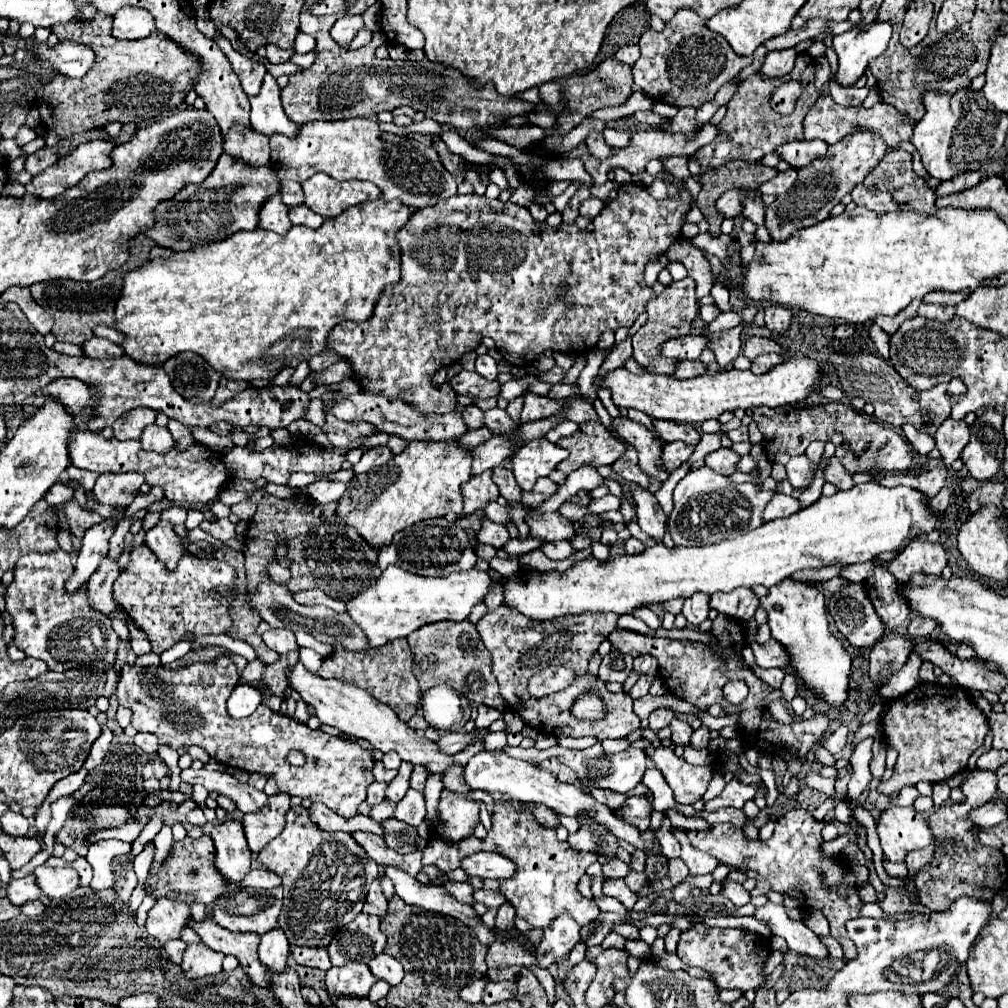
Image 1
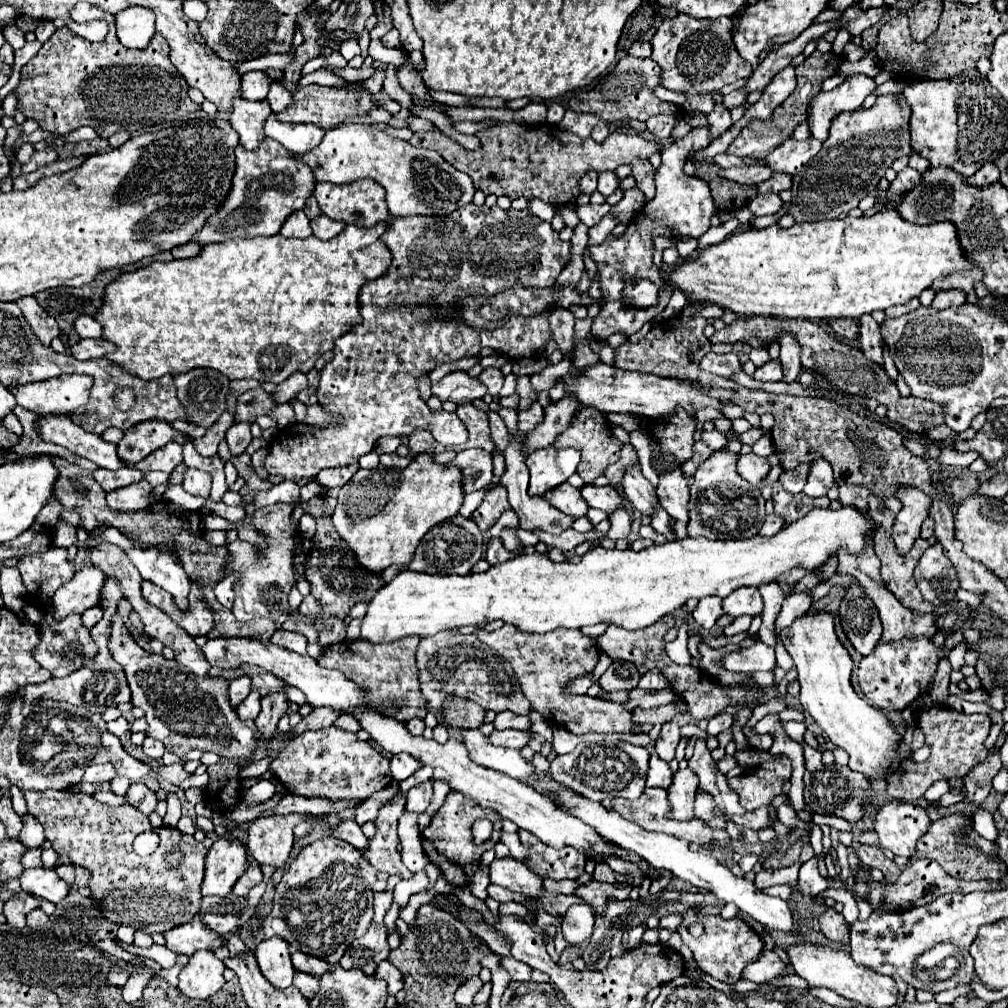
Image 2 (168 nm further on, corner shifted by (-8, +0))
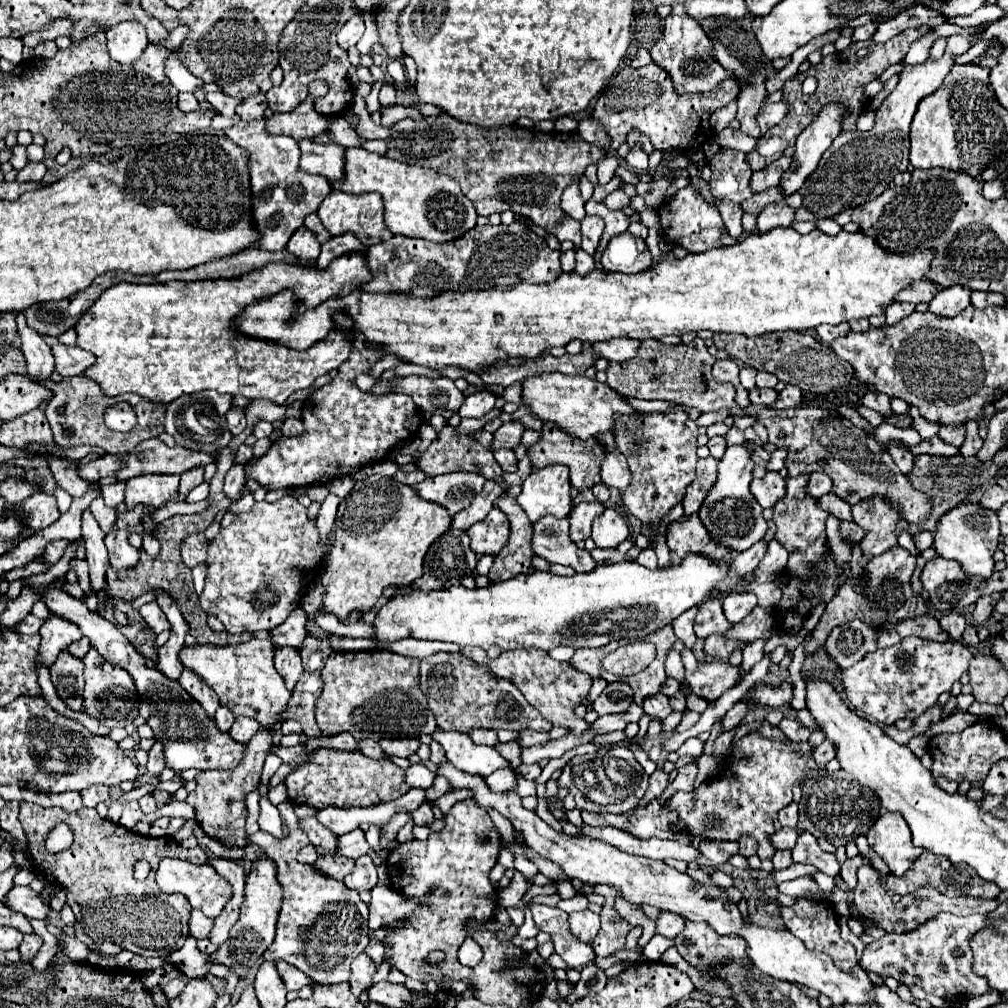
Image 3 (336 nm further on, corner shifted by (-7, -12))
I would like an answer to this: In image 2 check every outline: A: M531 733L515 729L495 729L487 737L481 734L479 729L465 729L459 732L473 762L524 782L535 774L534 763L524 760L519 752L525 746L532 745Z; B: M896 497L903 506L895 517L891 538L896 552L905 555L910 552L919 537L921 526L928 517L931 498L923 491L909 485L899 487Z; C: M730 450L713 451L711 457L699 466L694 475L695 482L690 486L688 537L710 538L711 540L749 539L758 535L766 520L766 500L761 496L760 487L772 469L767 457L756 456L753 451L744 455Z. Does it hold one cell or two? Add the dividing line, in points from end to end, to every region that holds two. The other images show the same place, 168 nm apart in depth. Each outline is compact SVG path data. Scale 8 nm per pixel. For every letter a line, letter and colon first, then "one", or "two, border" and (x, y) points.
A: two, border (488, 737), (495, 745), (515, 747), (519, 750)
B: one
C: two, border (740, 455), (737, 458), (736, 470), (747, 482), (759, 487)

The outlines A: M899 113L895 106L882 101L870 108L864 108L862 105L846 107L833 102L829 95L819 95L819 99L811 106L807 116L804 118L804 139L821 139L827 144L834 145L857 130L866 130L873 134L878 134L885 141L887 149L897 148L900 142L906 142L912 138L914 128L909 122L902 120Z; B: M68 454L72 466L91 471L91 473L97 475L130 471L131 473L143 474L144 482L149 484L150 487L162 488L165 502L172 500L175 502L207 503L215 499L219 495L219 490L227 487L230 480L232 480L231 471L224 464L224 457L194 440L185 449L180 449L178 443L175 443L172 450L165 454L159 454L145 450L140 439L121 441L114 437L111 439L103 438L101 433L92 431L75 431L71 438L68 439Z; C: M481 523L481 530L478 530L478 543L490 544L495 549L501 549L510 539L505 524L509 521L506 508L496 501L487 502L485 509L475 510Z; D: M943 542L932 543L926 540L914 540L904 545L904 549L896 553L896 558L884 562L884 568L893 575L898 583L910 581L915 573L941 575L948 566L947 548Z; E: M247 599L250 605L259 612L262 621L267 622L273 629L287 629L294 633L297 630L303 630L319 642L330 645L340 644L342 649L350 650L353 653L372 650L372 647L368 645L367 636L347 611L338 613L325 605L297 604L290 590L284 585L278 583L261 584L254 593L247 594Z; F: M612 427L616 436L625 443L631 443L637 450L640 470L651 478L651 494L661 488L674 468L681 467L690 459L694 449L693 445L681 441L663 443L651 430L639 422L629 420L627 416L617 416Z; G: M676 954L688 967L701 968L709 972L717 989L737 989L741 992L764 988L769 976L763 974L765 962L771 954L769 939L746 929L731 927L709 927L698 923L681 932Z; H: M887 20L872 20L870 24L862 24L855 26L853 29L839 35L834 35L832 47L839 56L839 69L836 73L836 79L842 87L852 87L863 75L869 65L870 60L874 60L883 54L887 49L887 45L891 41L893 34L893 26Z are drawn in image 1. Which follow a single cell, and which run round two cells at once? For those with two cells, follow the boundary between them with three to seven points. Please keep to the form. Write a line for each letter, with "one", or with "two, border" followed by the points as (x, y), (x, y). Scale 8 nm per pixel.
A: one
B: one
C: two, border (484, 509), (489, 518), (504, 525)
D: one
E: one
F: two, border (663, 443), (661, 446), (661, 467), (670, 472)
G: one
H: one

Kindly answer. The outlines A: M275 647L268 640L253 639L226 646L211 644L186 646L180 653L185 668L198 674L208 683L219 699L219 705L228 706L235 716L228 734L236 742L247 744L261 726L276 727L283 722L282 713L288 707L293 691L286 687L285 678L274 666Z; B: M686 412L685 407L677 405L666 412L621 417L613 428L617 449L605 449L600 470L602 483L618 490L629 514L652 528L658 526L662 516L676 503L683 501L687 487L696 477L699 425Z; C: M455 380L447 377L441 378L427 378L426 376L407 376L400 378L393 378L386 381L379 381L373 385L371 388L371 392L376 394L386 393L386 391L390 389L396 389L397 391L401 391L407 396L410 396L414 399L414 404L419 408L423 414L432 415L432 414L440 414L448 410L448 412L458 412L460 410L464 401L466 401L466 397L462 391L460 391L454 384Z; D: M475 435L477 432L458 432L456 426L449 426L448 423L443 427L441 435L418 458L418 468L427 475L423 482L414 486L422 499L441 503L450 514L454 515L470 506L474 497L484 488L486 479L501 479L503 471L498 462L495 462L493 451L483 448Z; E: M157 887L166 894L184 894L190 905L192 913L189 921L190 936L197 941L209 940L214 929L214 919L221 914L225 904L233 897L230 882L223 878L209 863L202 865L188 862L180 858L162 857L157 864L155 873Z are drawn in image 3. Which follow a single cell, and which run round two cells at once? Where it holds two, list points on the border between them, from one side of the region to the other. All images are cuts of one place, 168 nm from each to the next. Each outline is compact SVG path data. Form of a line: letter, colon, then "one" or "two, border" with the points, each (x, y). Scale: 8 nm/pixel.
A: two, border (235, 717), (241, 715), (253, 717), (261, 725)
B: two, border (617, 448), (626, 458), (627, 466), (632, 474), (632, 481), (621, 493)
C: one
D: two, border (427, 477), (450, 471), (464, 470), (482, 473), (487, 478)
E: two, border (193, 909), (200, 909), (209, 917), (215, 918)

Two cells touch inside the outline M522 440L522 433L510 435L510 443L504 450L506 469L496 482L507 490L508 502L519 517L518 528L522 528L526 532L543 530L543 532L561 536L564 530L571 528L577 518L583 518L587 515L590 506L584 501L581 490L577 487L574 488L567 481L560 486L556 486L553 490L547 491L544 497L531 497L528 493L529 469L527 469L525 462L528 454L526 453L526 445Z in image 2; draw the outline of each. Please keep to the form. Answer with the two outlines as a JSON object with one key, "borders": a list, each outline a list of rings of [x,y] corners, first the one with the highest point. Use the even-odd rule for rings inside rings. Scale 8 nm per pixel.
{"borders":[[[[522,433],[510,435],[510,443],[508,443],[508,447],[504,450],[506,469],[504,474],[497,479],[496,482],[498,482],[500,486],[503,486],[503,489],[507,490],[508,502],[519,517],[518,528],[522,528],[522,530],[526,532],[543,530],[543,532],[561,536],[564,530],[571,528],[574,519],[567,517],[566,514],[563,514],[557,507],[552,506],[548,500],[545,500],[545,497],[531,497],[530,493],[528,493],[530,476],[529,469],[527,469],[525,462],[528,454],[526,453],[526,445],[522,440]]],[[[569,482],[556,486],[553,490],[547,491],[544,495],[545,500],[548,500],[552,506],[561,510],[567,517],[571,517],[575,520],[577,518],[583,518],[587,515],[589,505],[584,501],[581,490],[574,488]]]]}

